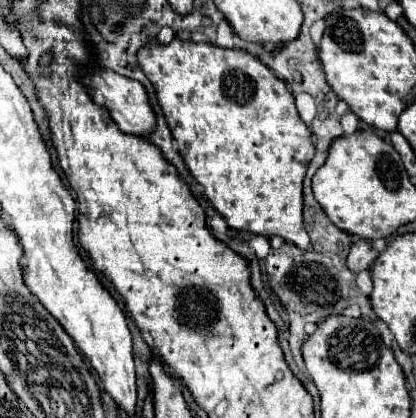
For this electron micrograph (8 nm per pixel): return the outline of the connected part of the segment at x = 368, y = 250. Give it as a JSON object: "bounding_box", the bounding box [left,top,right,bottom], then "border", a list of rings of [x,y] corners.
{"bounding_box":[346,239,378,273],"border":[[[358,239],[358,241],[354,241],[352,247],[350,247],[346,265],[348,265],[354,273],[358,273],[358,271],[362,271],[362,269],[368,269],[368,267],[374,263],[376,257],[378,257],[378,251],[374,249],[372,241]]]}

